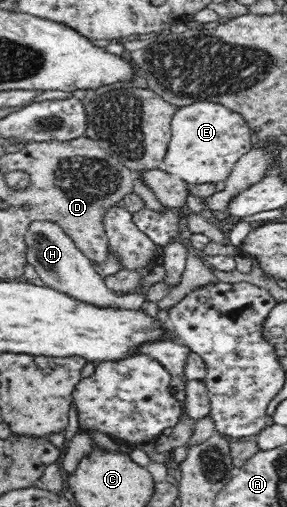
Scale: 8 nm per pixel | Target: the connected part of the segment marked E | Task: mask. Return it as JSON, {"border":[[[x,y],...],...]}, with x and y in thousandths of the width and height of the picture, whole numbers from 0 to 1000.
{"border":[[[697,199],[617,211],[596,237],[592,282],[557,333],[617,345],[652,363],[780,359],[833,312],[882,292],[871,260],[854,233],[791,209]]]}

